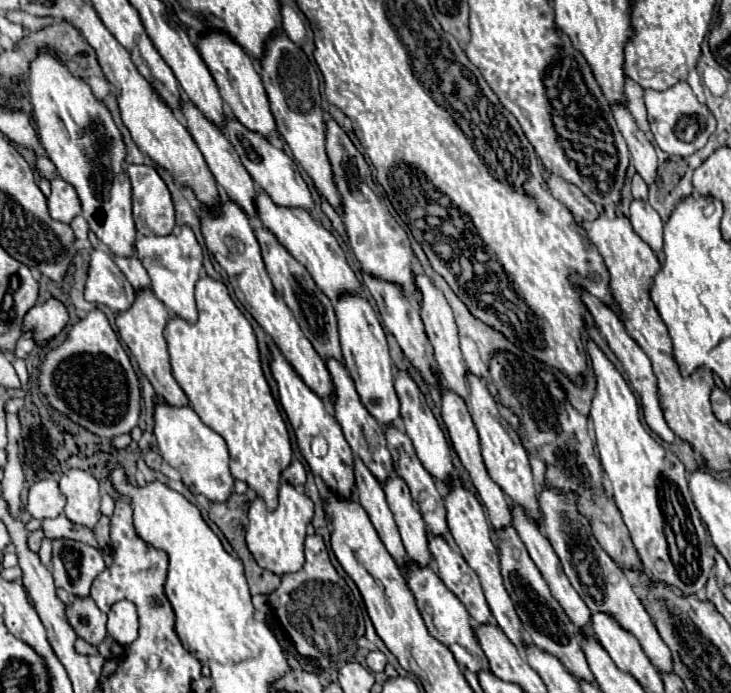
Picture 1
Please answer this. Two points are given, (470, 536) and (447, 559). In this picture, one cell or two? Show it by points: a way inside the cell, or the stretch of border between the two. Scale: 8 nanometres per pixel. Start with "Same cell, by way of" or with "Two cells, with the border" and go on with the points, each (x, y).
Two cells, with the border (452, 542), (462, 553), (464, 560), (470, 565), (470, 568), (478, 575), (494, 621)

